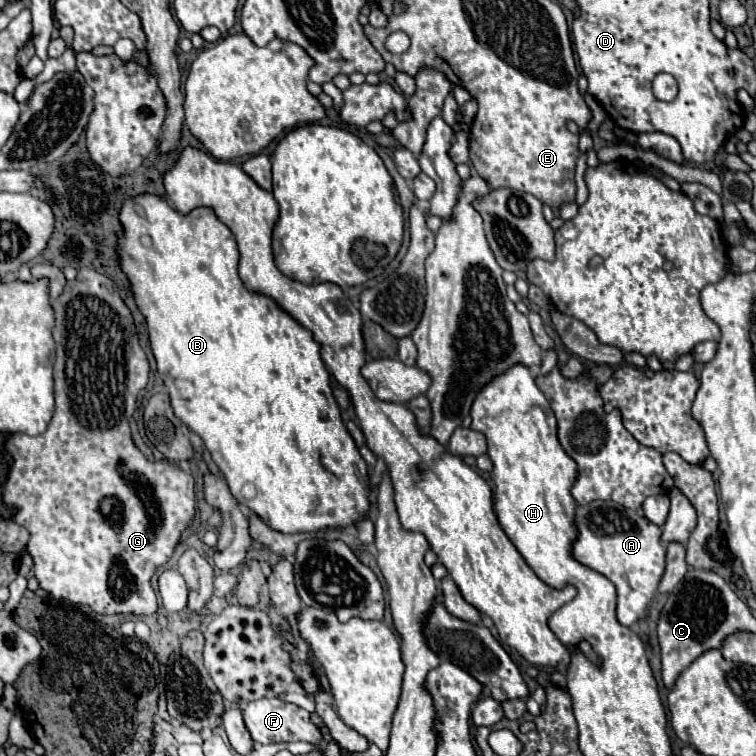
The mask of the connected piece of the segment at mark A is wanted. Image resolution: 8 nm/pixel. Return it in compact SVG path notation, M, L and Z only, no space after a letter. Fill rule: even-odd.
M592 501L578 505L574 515L578 537L572 543L572 557L610 579L618 591L618 621L632 625L646 615L658 581L664 573L666 549L660 543L660 527L650 523L644 515L624 509L612 501Z

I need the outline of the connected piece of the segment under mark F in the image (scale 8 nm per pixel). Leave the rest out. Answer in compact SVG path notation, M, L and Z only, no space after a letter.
M278 697L272 699L258 699L252 701L244 707L242 711L244 715L244 723L252 735L252 739L256 743L290 743L290 741L306 741L312 743L316 747L320 747L324 743L324 737L320 733L320 729L312 723L310 713L298 705L280 701Z

